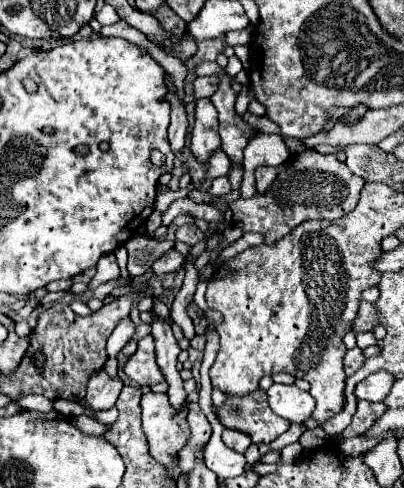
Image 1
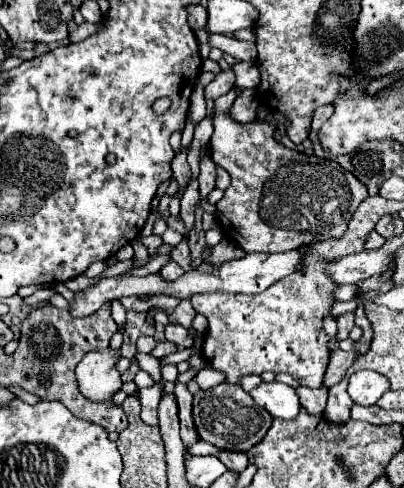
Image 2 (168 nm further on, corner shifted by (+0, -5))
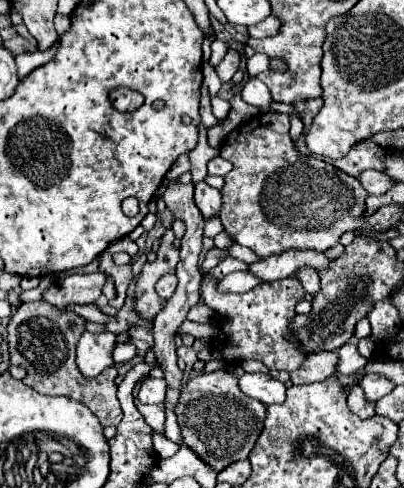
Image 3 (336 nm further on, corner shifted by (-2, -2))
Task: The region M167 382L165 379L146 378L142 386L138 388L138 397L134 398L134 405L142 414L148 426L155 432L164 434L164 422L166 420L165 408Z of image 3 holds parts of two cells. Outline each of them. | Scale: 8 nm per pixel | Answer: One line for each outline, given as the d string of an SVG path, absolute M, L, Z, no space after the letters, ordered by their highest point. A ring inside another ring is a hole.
M146 378L138 388L138 400L144 405L158 405L164 402L167 382L165 379Z
M135 397L134 401L134 405L138 412L142 414L148 426L150 426L153 431L164 434L164 422L166 420L164 412L166 412L166 401L158 405L144 405L139 402L138 397Z

